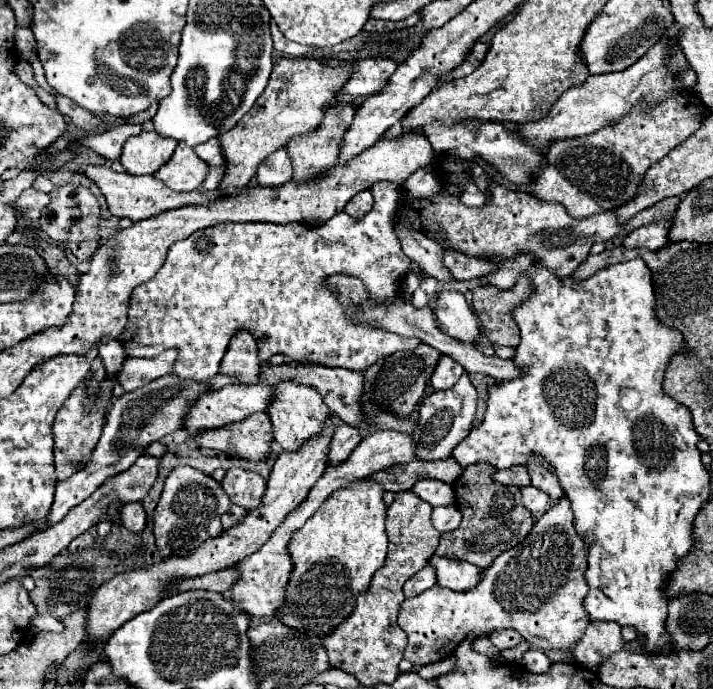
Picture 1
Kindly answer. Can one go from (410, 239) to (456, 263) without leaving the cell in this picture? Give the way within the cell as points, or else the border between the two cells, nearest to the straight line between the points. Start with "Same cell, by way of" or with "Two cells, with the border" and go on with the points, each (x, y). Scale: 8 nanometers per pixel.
Two cells, with the border (445, 249), (443, 253), (443, 263), (446, 265), (446, 268), (450, 271), (450, 274), (453, 276), (453, 279)

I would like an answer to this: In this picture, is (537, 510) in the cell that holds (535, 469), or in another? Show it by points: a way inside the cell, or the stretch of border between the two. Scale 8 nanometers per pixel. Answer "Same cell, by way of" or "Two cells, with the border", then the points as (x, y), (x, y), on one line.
Two cells, with the border (531, 485), (538, 488), (538, 490), (542, 490), (542, 492), (545, 492), (550, 497), (551, 505)

